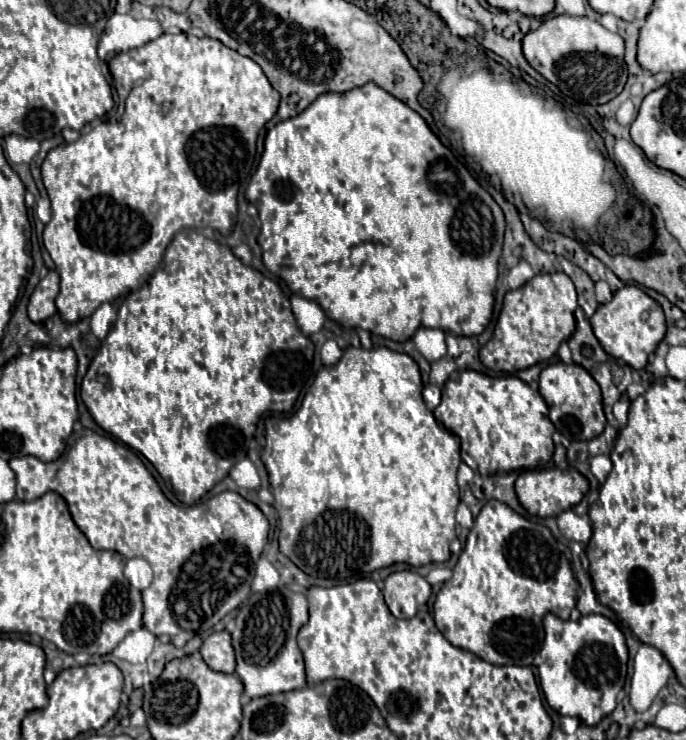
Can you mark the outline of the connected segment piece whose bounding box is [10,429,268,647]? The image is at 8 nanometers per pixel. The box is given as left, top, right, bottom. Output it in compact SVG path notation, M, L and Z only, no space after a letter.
M92 429L74 433L68 449L56 461L46 463L26 455L12 459L10 469L16 473L18 501L34 501L46 491L54 491L64 497L74 523L94 549L114 549L128 559L142 557L152 565L154 581L142 591L144 627L154 635L168 635L176 647L182 647L196 633L208 631L248 597L256 559L268 541L268 519L254 503L242 499L238 493L224 491L208 501L176 507L164 497L156 479L128 445L108 435L98 435Z

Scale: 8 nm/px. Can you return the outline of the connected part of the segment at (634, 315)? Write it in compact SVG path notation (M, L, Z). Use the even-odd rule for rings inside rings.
M626 285L616 291L610 303L596 309L596 313L590 317L590 323L604 351L614 359L622 359L634 369L642 369L648 363L650 355L656 351L658 343L664 339L666 333L662 307L634 285Z

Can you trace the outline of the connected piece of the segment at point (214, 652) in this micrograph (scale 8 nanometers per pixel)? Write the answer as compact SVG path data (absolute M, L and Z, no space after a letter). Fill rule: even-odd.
M214 631L208 635L200 647L200 655L210 669L220 673L234 673L236 659L228 631Z

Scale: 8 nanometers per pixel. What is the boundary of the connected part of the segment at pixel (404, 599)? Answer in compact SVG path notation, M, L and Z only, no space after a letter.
M410 569L390 573L382 589L390 613L398 619L414 617L418 605L424 605L428 601L430 591L432 589L428 581Z

